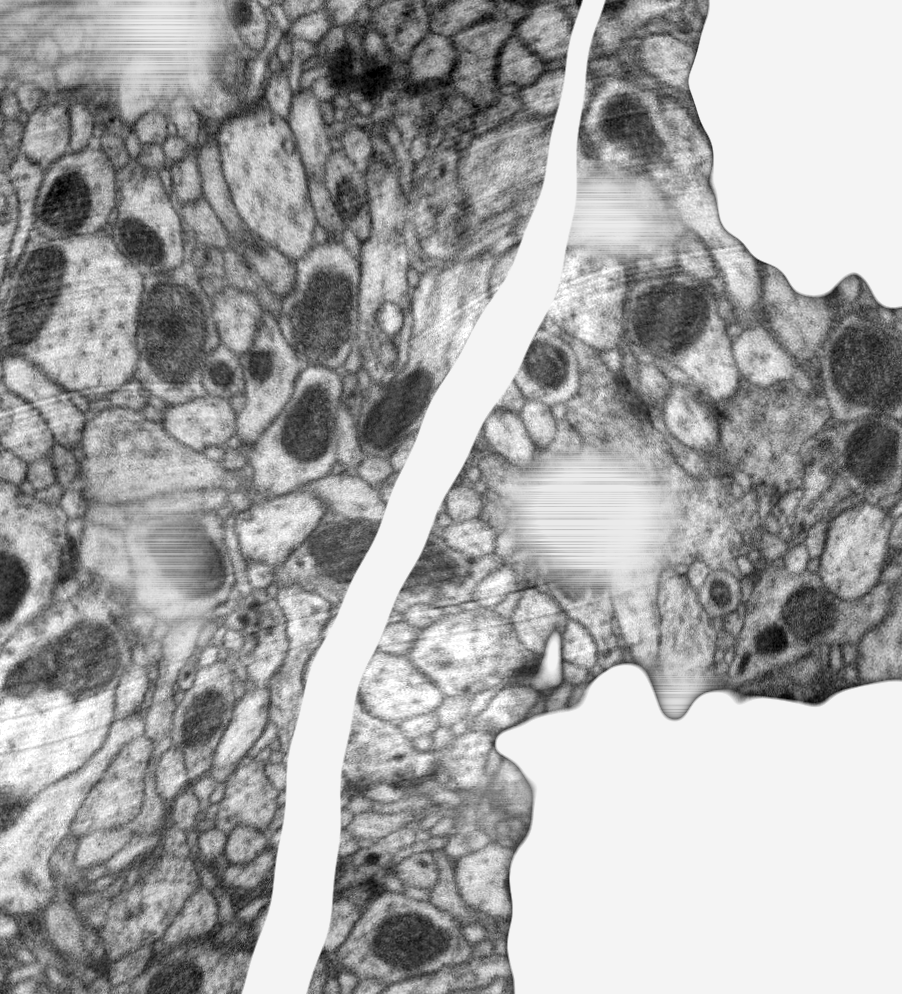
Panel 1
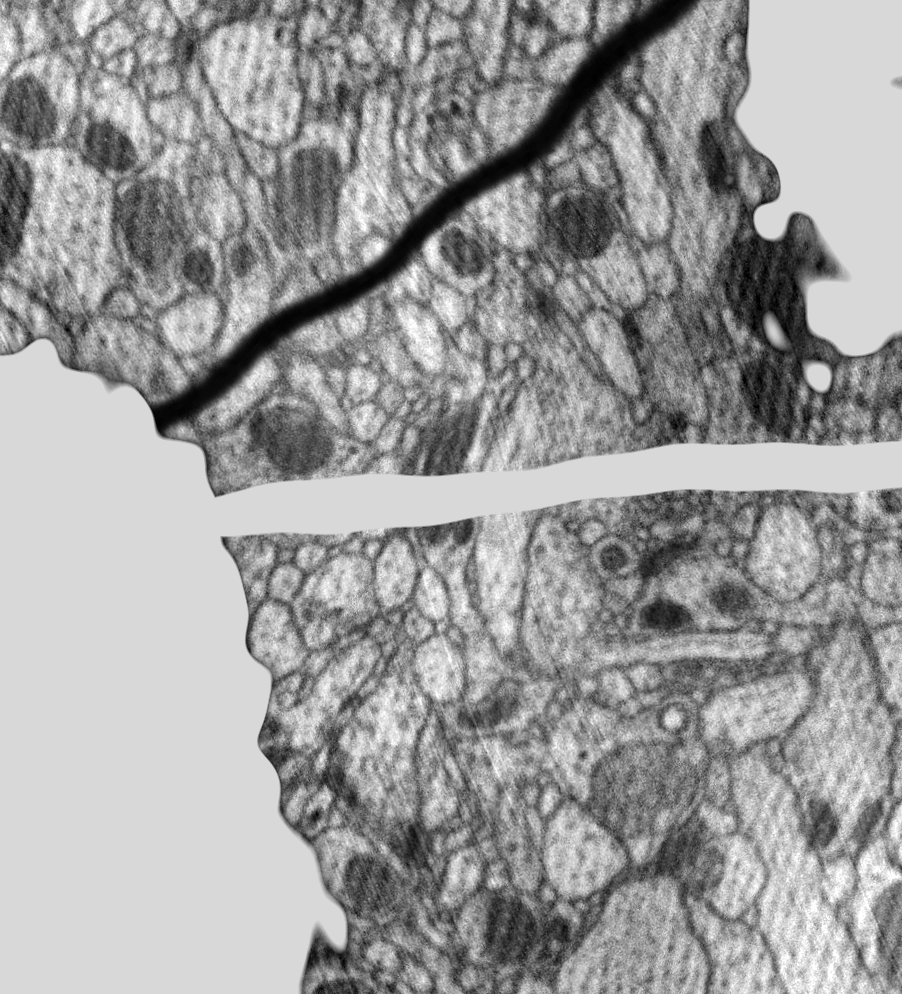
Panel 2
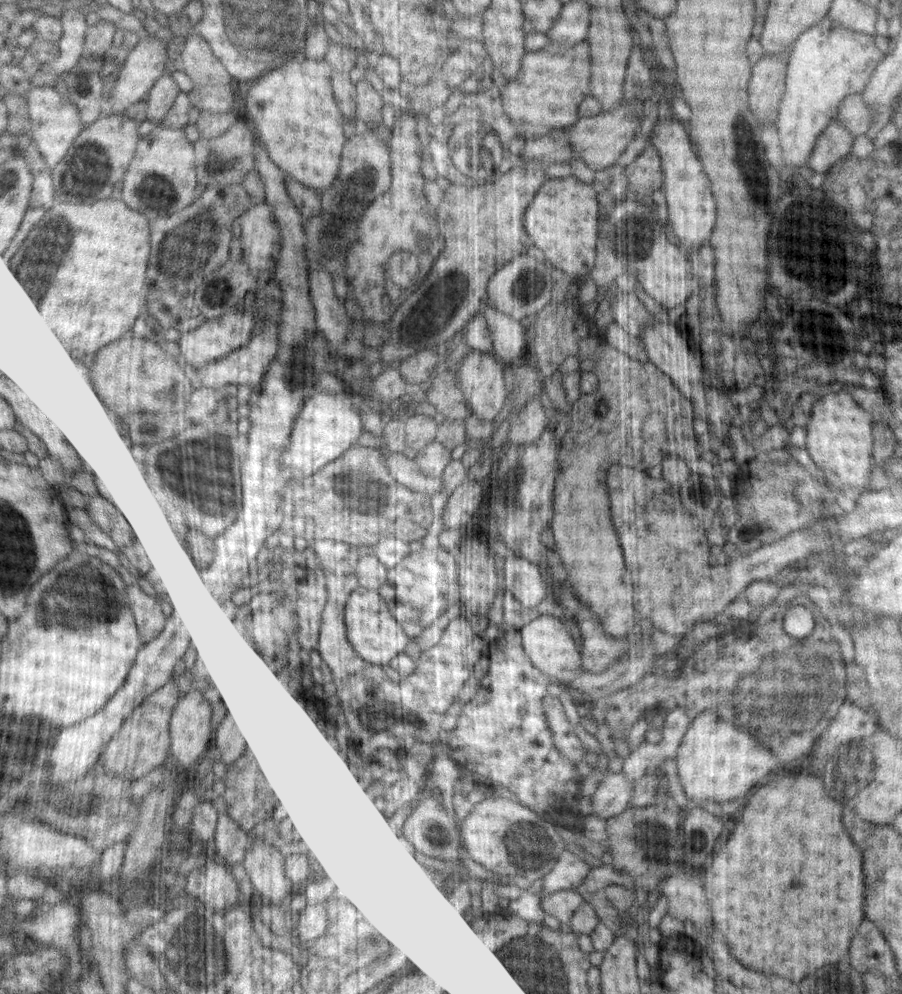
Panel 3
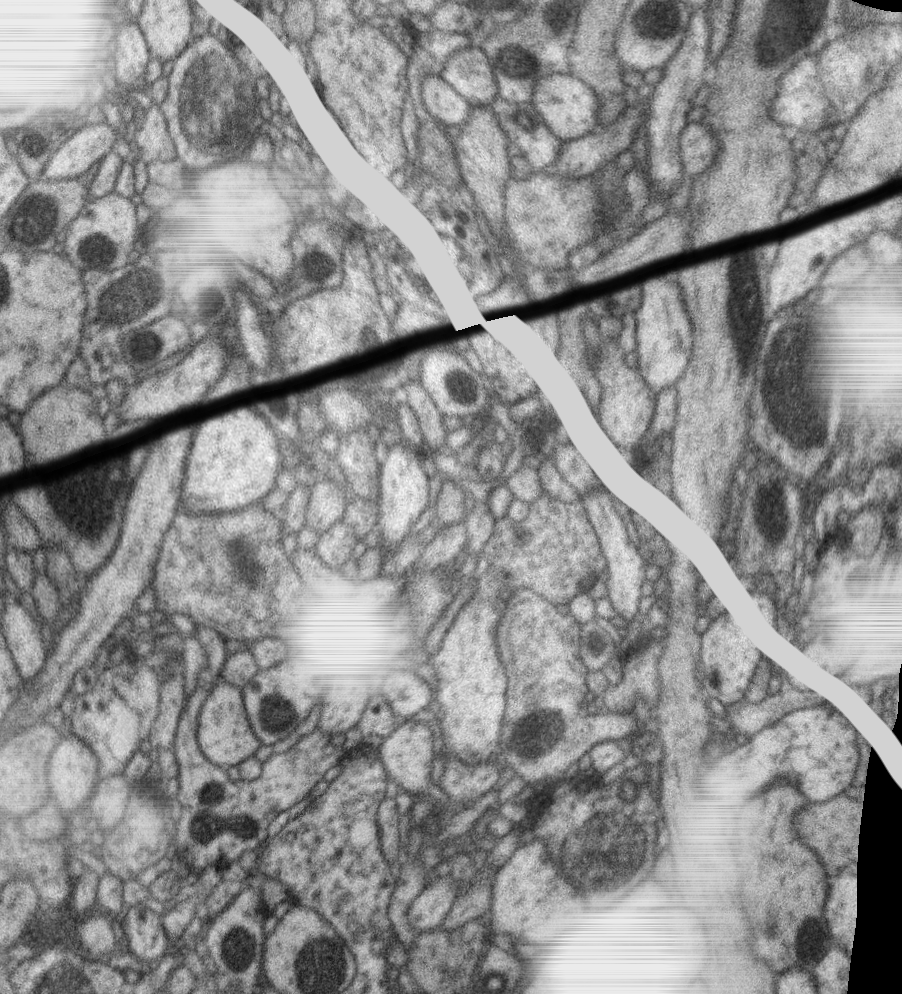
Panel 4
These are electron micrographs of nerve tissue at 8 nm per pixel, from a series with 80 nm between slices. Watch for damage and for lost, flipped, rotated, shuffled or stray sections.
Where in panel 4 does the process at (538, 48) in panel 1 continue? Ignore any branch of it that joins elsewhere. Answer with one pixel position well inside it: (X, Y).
(567, 106)

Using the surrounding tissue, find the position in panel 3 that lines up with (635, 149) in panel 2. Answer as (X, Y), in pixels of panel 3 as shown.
(677, 148)

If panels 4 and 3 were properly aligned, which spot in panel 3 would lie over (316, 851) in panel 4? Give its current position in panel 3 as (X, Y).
(495, 743)

